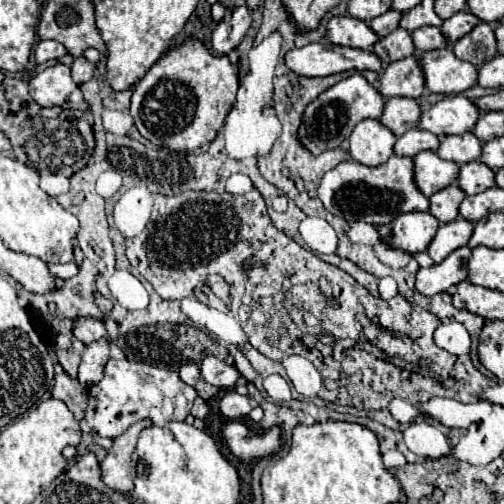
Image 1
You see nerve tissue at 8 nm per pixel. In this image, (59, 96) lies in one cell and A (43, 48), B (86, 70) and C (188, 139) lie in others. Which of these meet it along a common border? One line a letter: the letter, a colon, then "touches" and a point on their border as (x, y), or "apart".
A: touches (49, 63)
B: touches (72, 77)
C: apart

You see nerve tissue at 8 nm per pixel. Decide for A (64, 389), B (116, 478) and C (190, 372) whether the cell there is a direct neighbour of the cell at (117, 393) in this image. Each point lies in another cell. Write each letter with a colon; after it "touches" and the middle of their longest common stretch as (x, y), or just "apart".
A: touches (86, 405)
B: touches (133, 424)
C: touches (183, 380)

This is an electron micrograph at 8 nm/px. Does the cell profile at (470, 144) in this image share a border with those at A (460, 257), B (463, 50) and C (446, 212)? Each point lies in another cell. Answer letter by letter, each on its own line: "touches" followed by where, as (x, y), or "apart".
A: apart
B: apart
C: apart

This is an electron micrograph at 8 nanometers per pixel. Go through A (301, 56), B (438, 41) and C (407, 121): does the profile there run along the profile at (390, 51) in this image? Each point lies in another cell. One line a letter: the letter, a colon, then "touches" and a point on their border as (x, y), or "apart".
A: touches (379, 58)
B: touches (413, 42)
C: apart

